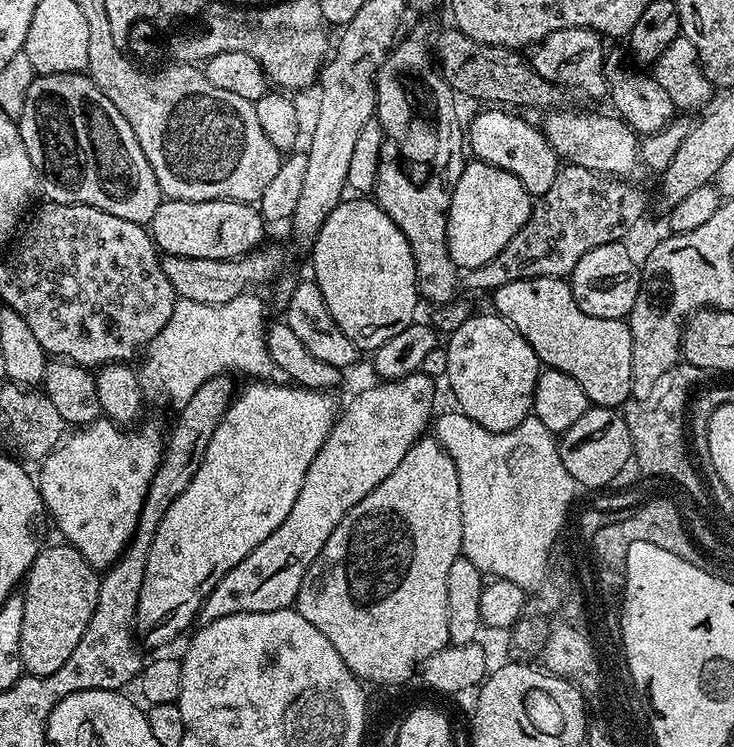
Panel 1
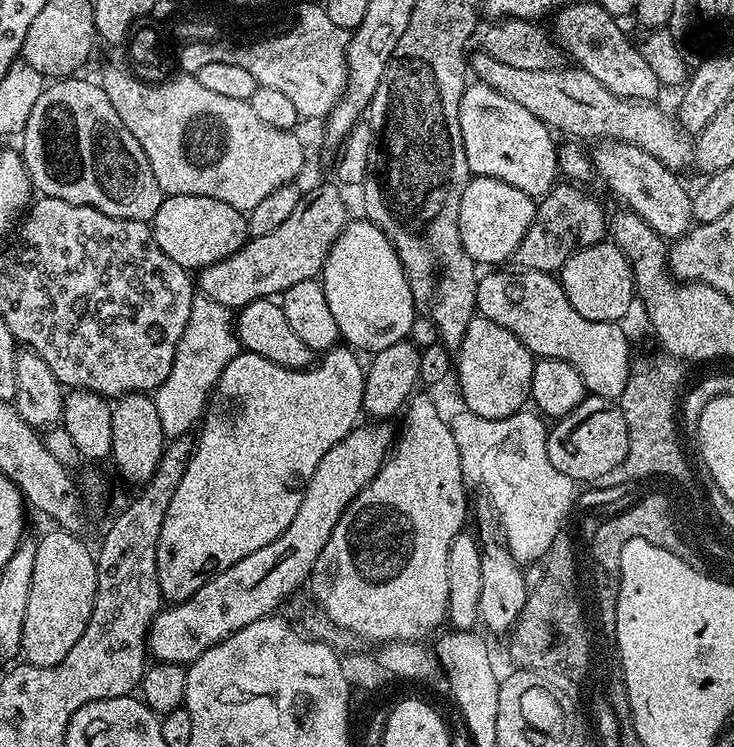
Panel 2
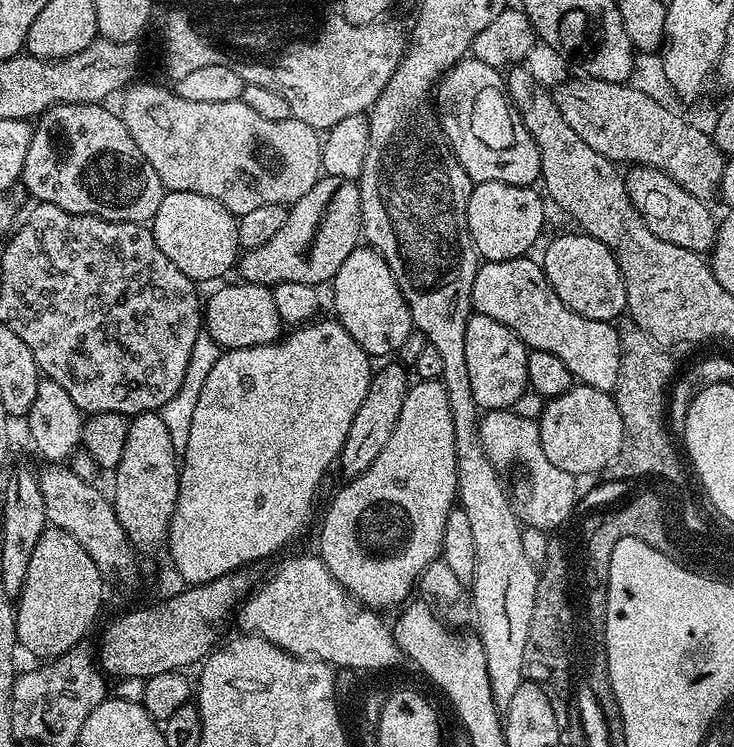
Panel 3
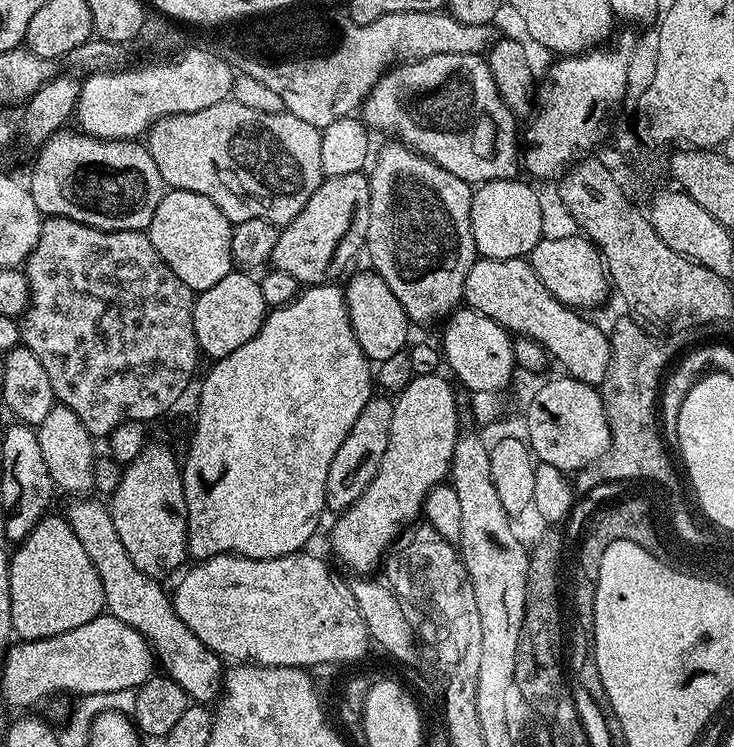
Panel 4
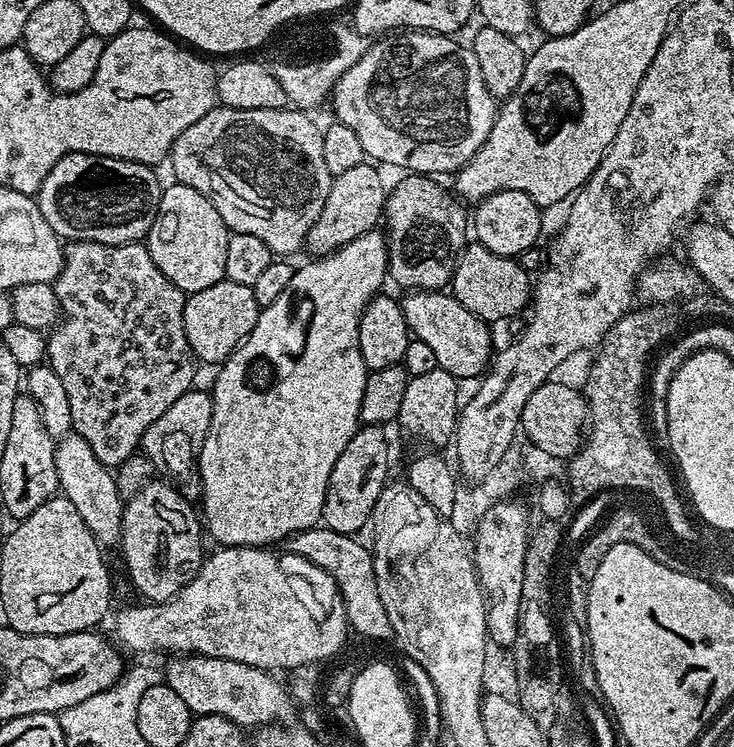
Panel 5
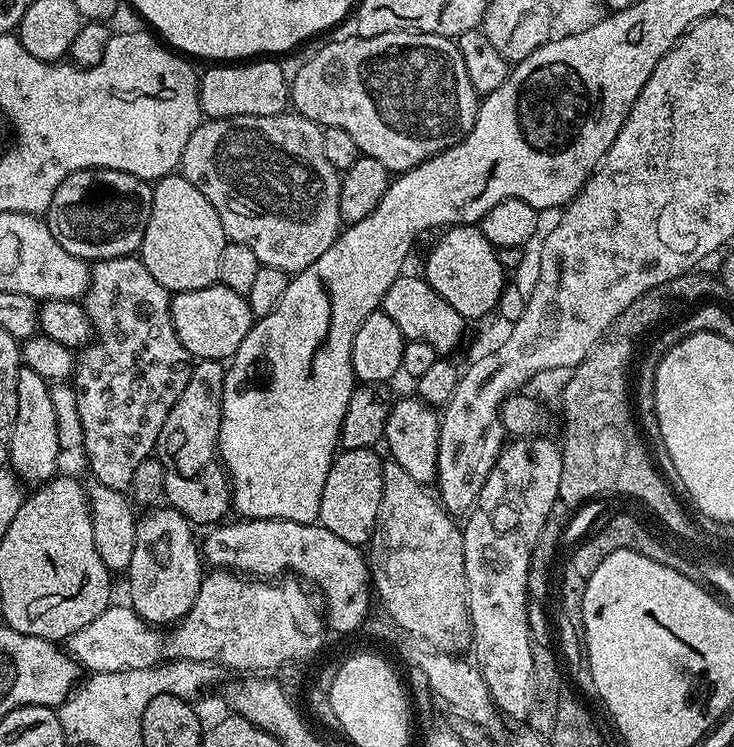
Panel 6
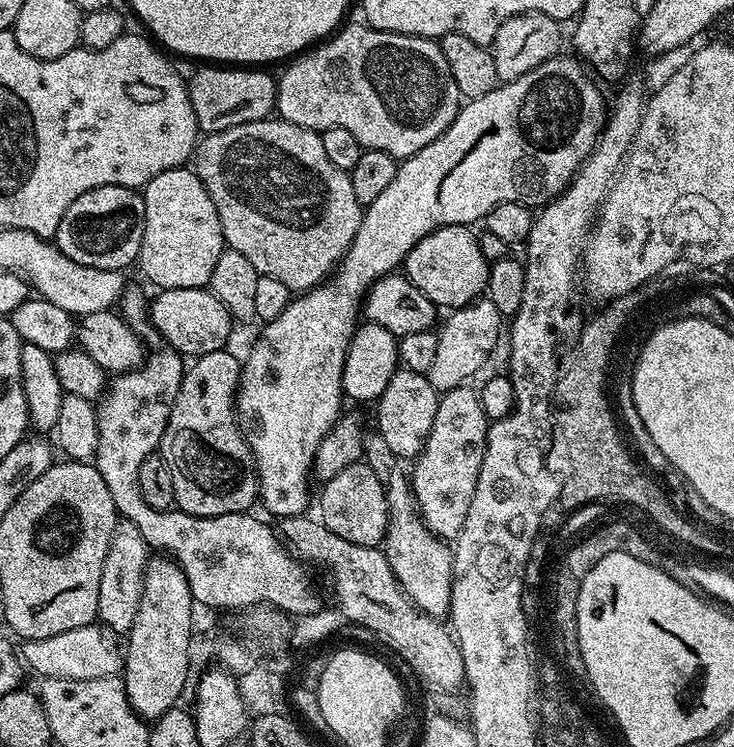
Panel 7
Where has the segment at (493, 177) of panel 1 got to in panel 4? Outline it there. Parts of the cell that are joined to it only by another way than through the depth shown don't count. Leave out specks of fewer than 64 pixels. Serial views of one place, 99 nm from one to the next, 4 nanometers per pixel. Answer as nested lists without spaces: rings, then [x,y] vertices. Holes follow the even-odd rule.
[[[520,178],[491,180],[473,191],[470,226],[476,251],[485,260],[519,260],[527,257],[545,235],[540,196]]]

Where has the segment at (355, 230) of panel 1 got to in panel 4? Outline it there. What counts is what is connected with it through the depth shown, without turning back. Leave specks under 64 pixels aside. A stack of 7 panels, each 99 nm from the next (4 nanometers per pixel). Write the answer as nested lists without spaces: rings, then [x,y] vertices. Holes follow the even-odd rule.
[[[374,270],[367,271],[356,272],[349,278],[344,288],[344,297],[348,303],[348,317],[352,329],[358,338],[358,346],[362,346],[369,361],[379,362],[405,351],[409,343],[410,321],[402,302],[394,298],[390,286],[386,286],[386,282]]]

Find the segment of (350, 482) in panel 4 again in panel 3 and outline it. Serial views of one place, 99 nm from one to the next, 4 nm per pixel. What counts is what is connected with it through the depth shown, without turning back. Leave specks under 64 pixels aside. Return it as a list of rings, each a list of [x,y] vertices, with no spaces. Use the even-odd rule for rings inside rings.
[[[399,362],[388,364],[385,368],[377,367],[372,373],[372,381],[366,390],[366,398],[362,398],[362,406],[358,406],[358,414],[354,414],[354,422],[350,422],[350,434],[346,434],[344,449],[338,457],[338,468],[344,478],[361,476],[382,454],[386,442],[390,442],[390,434],[394,434],[394,426],[398,422],[398,414],[402,414],[402,402],[410,387],[409,369]]]

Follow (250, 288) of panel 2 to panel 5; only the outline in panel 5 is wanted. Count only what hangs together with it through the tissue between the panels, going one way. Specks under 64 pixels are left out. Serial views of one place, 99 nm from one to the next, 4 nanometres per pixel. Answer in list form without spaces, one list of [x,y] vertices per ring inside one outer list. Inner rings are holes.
[[[365,162],[346,170],[346,174],[338,174],[332,181],[332,189],[326,198],[326,206],[322,206],[322,214],[314,226],[310,226],[306,241],[307,251],[319,258],[336,252],[346,242],[354,242],[362,234],[373,231],[381,223],[386,199],[386,184],[380,177],[381,169],[375,163]]]

